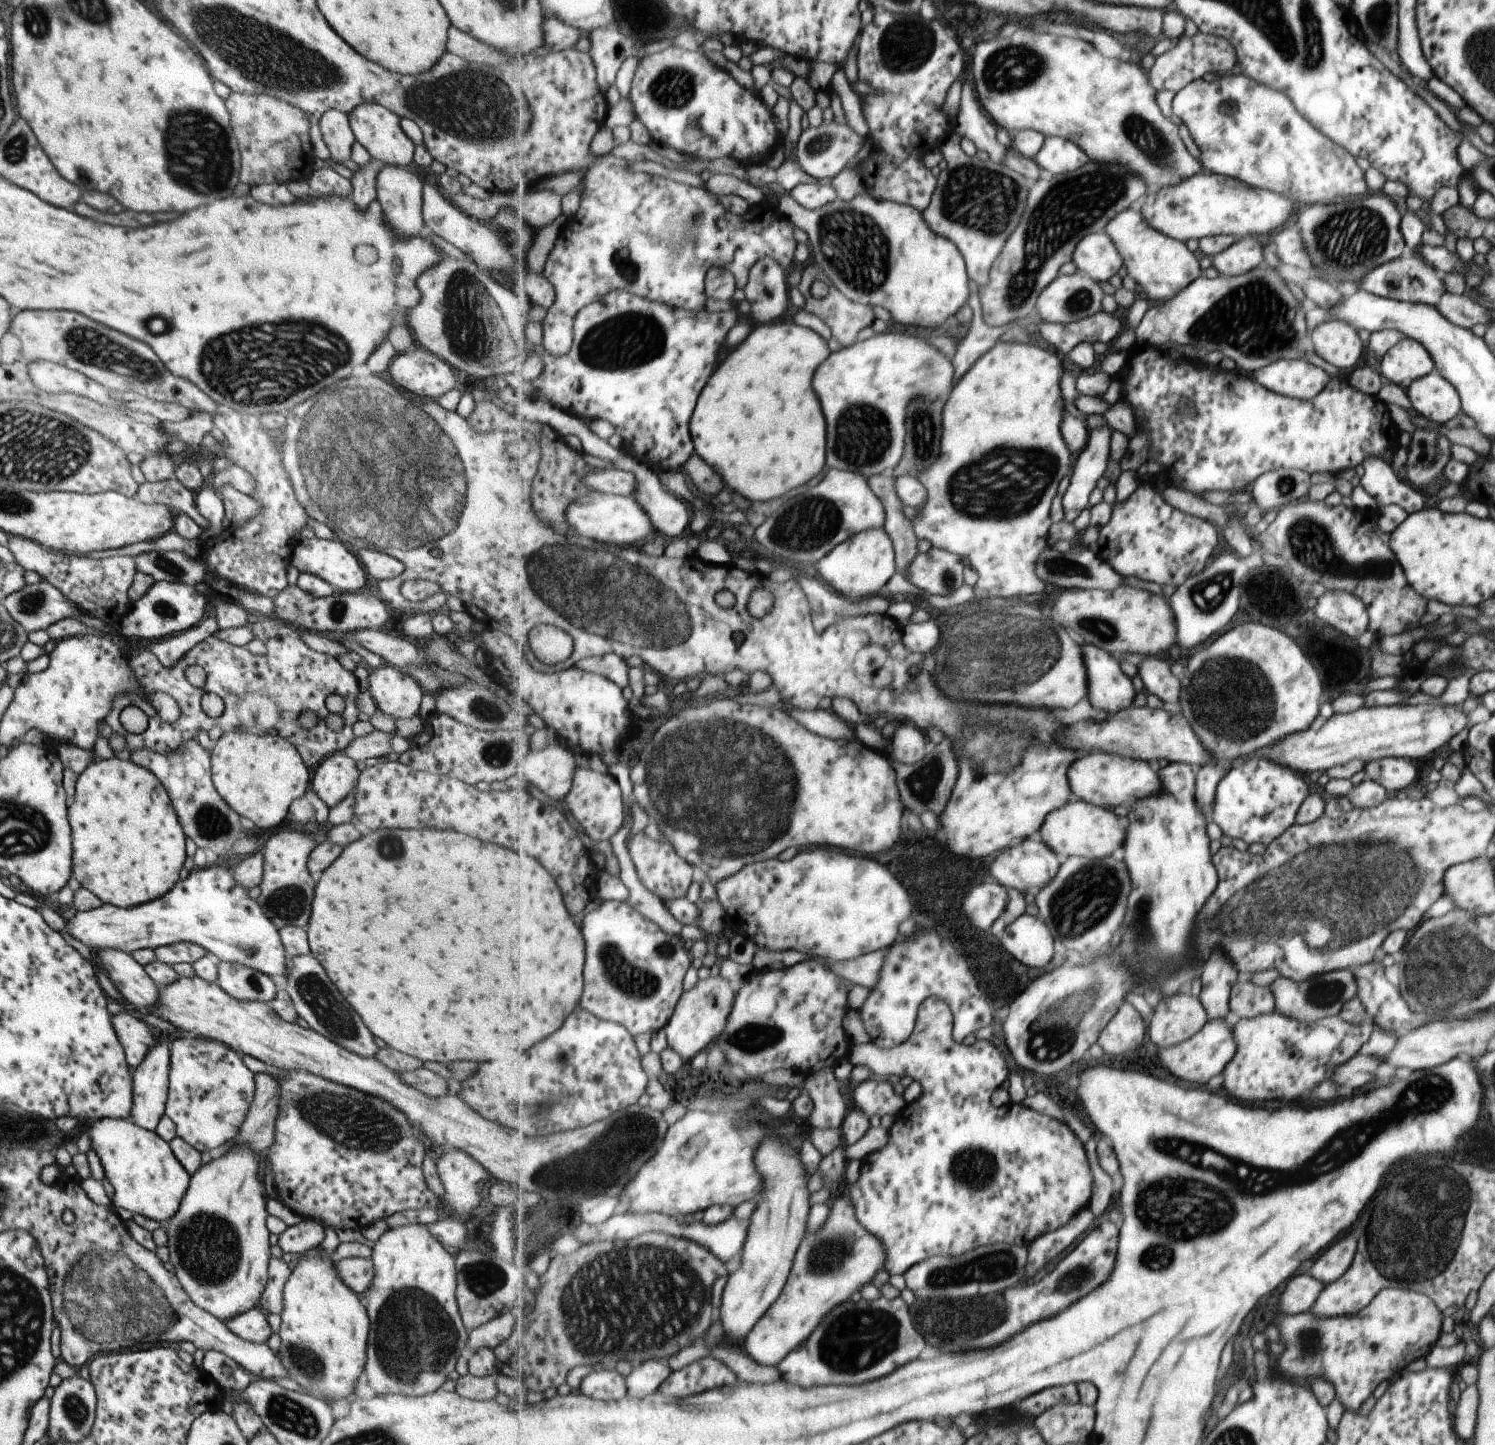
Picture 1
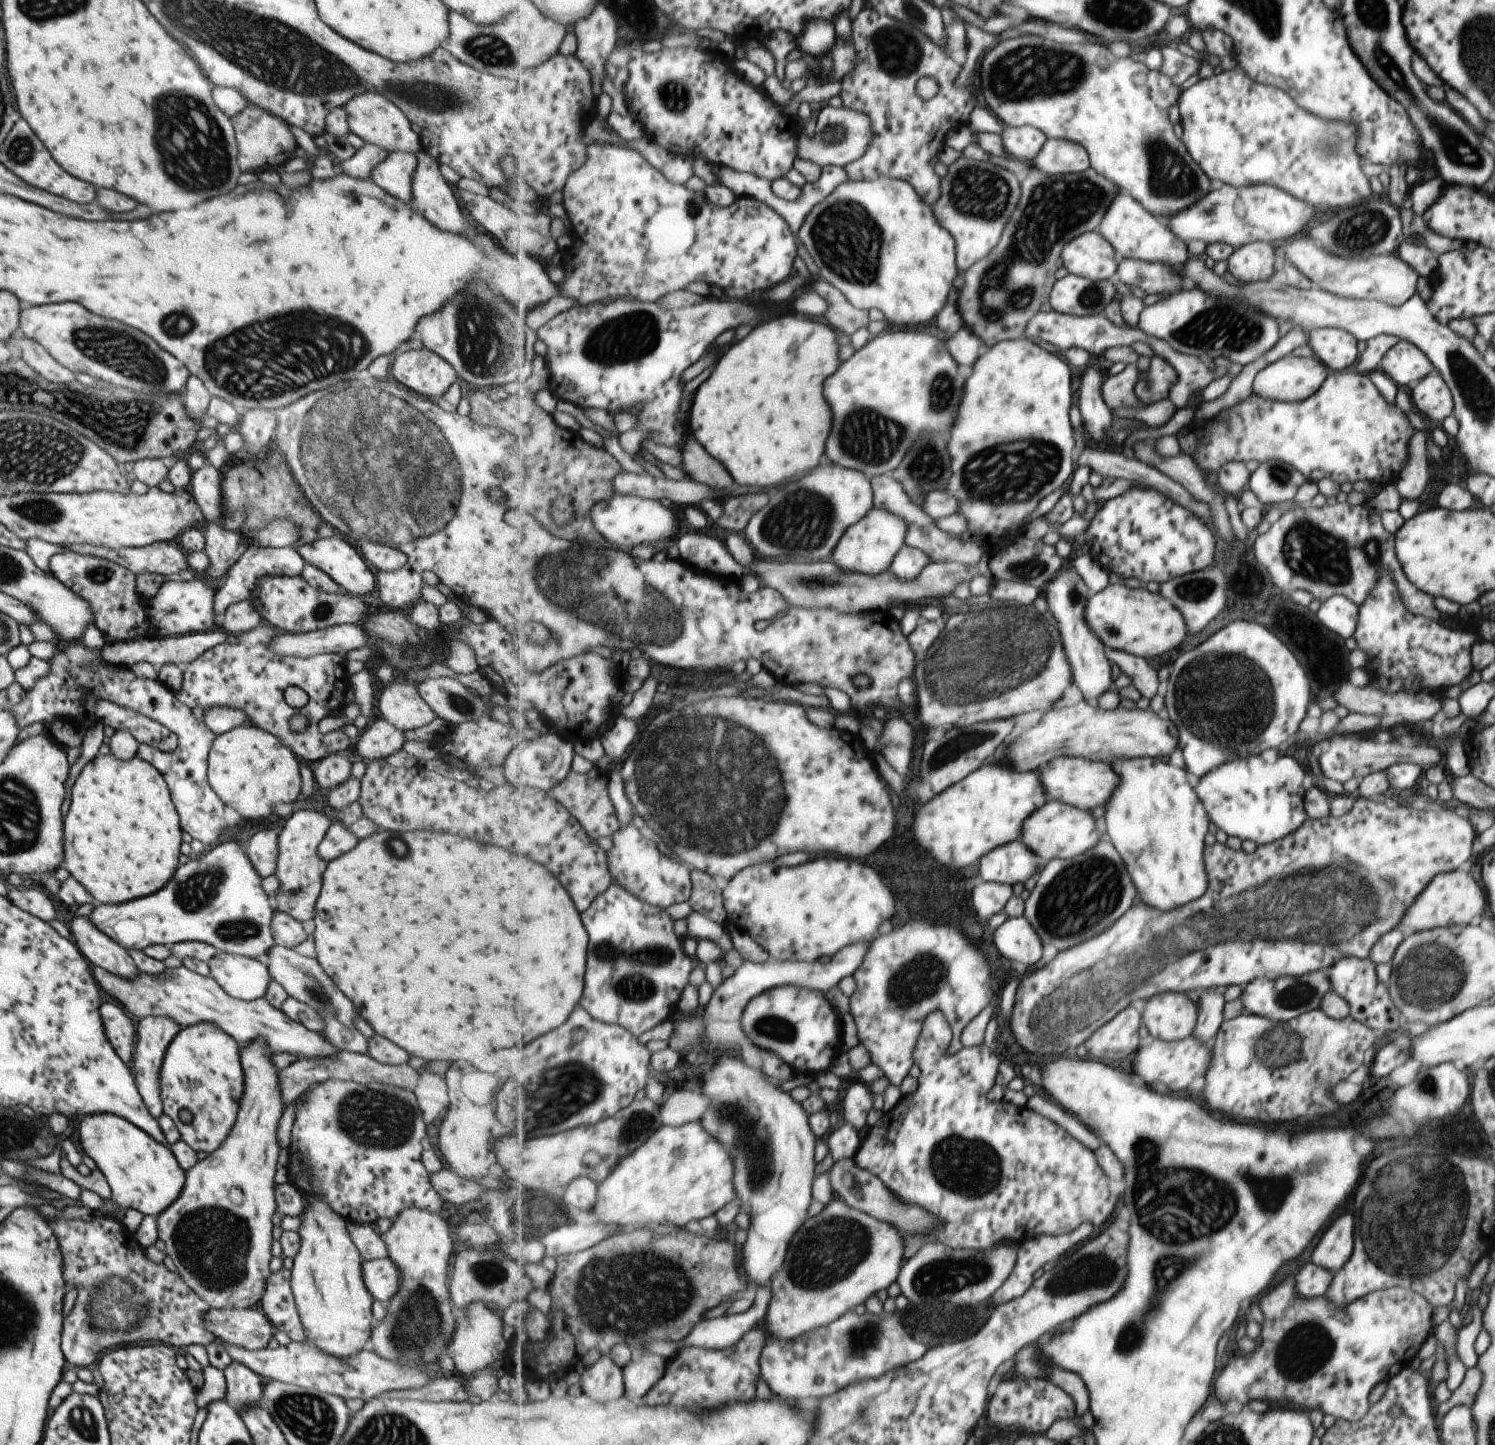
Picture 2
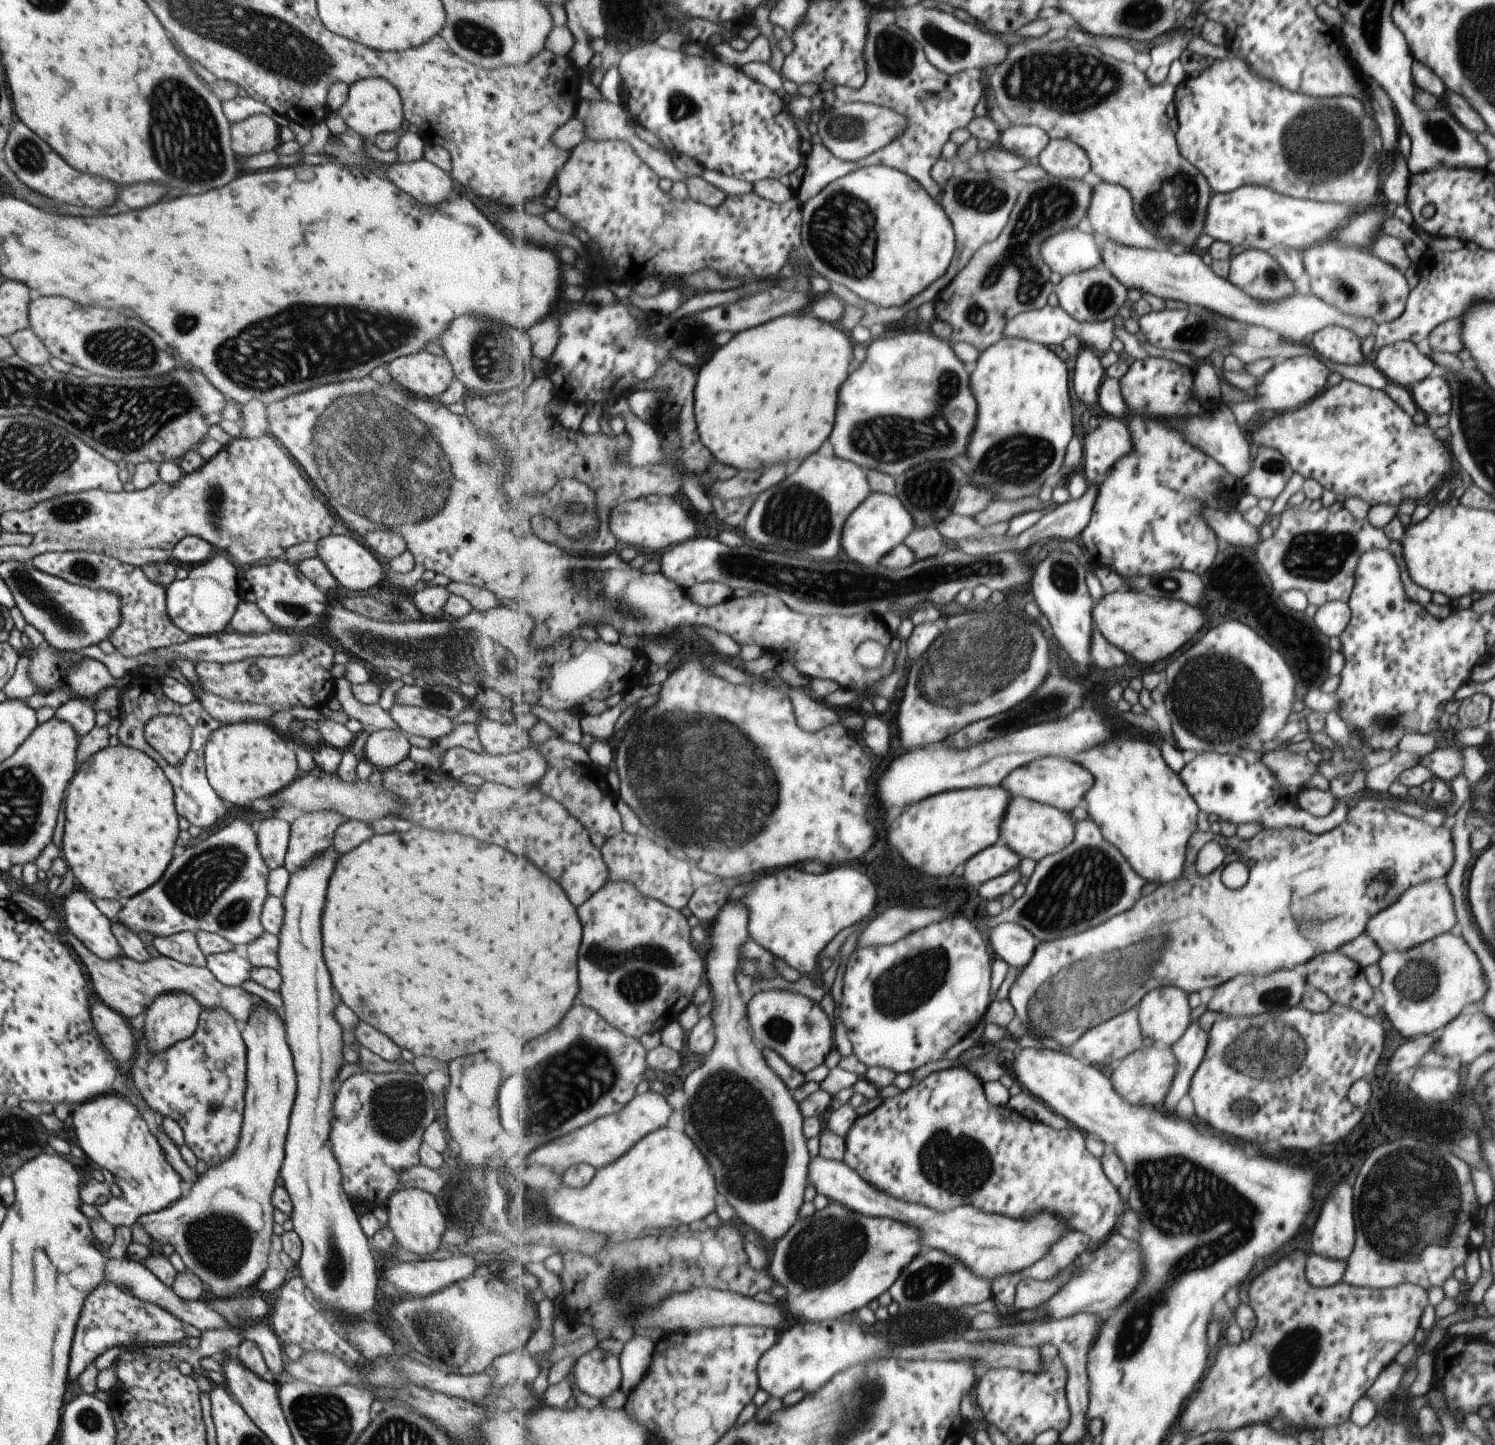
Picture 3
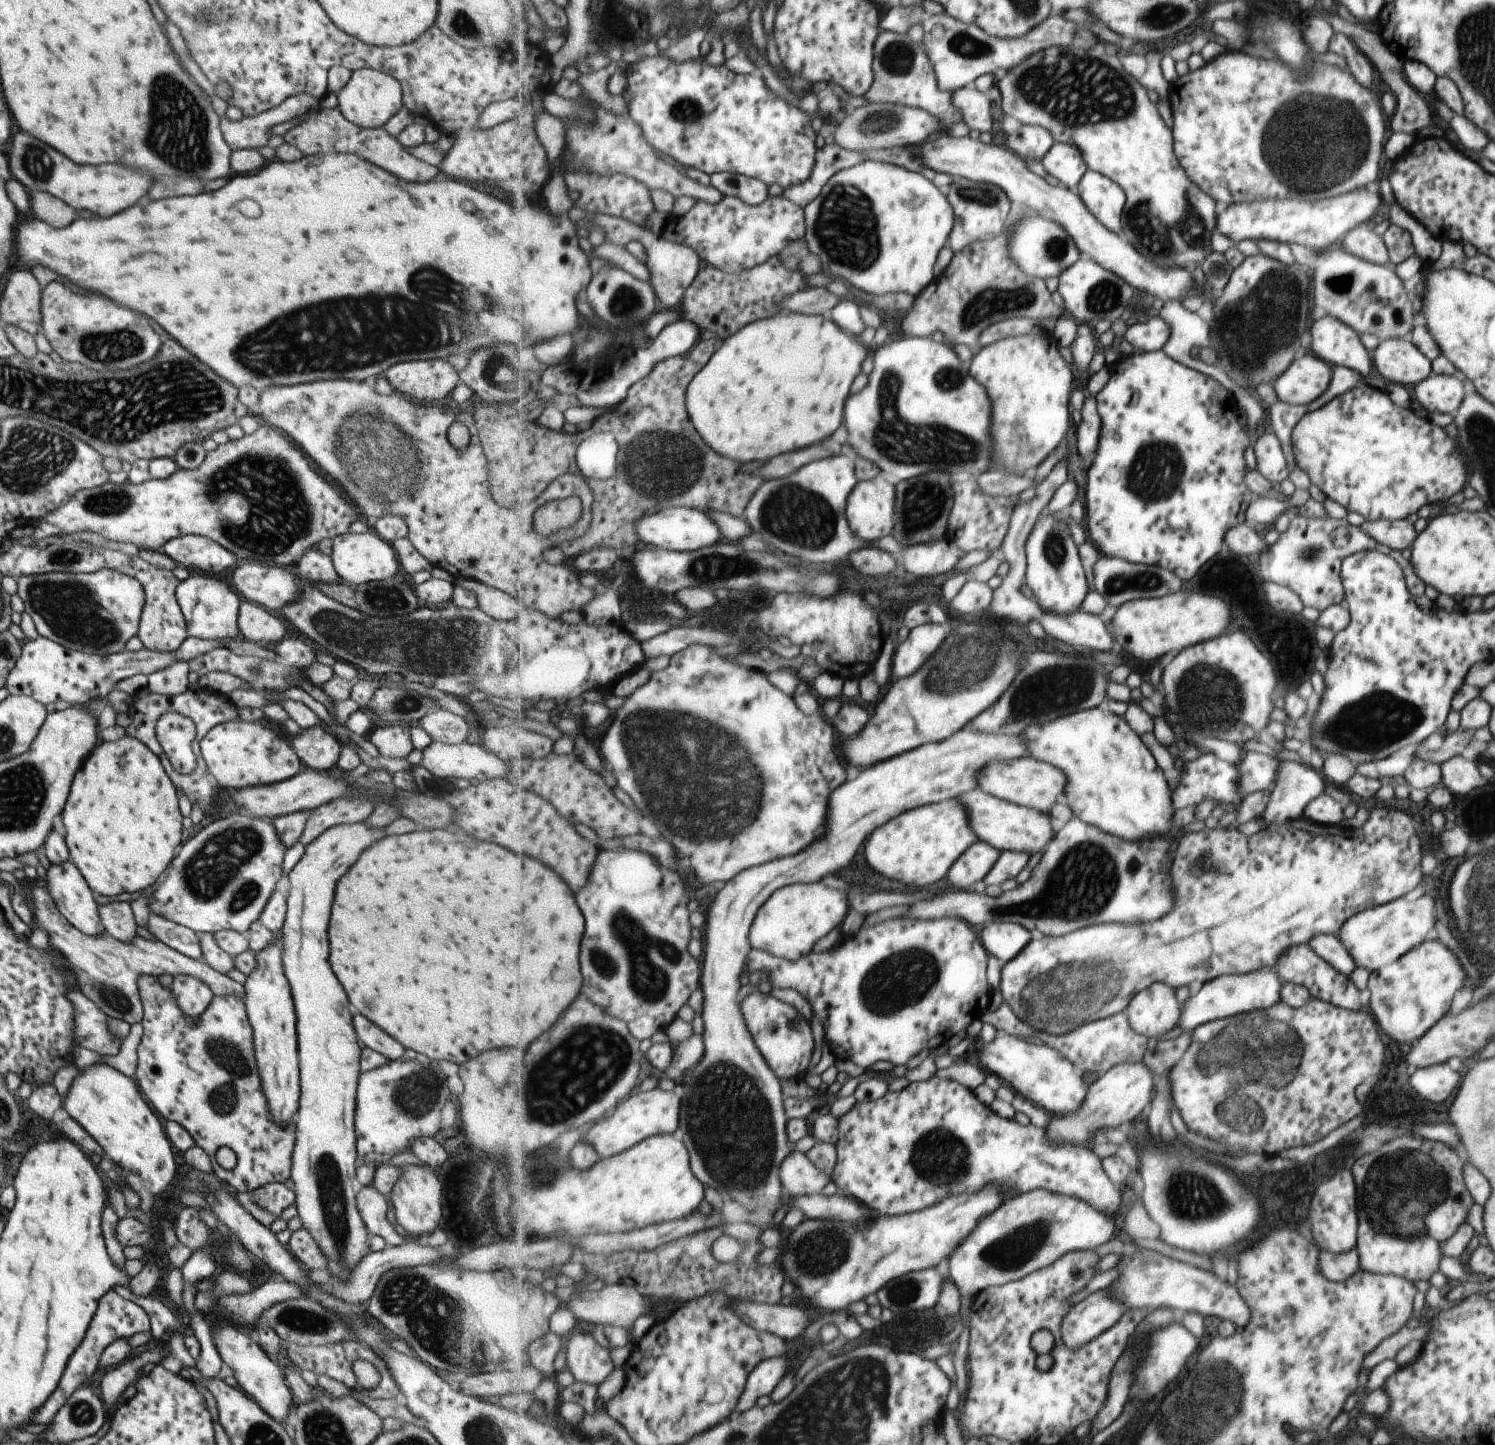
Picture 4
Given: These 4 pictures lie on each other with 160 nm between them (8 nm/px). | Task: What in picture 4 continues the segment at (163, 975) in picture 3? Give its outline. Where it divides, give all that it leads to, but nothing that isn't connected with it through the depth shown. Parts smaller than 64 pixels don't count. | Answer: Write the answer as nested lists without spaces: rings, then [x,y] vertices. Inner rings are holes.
[[[35,886],[30,893],[33,900],[33,925],[45,930],[51,948],[59,952],[65,960],[74,978],[75,988],[107,1017],[125,1021],[128,1025],[139,1024],[142,1019],[142,1002],[136,982],[143,975],[189,975],[207,983],[214,996],[231,994],[242,998],[244,995],[244,986],[240,983],[226,974],[214,971],[203,961],[179,954],[160,940],[148,940],[135,934],[132,941],[122,943],[110,937],[104,930],[95,936],[83,934],[61,916],[46,889]]]

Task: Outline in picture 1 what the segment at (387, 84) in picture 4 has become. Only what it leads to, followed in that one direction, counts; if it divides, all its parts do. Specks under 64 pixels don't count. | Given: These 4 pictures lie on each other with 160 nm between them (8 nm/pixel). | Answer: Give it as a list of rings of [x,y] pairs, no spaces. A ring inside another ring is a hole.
[[[361,104],[348,113],[349,127],[353,137],[366,151],[373,160],[389,166],[399,166],[408,168],[412,166],[412,155],[414,146],[409,138],[403,134],[399,127],[400,117],[383,106],[377,104]]]

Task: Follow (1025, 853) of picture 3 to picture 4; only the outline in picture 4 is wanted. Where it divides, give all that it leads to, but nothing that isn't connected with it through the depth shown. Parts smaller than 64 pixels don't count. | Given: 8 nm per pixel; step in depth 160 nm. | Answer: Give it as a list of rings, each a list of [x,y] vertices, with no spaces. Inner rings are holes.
[[[979,788],[960,794],[955,800],[966,807],[970,815],[970,826],[978,836],[978,840],[994,846],[1001,852],[1017,851],[1032,855],[1045,850],[1049,842],[1057,836],[1057,832],[1053,834],[1051,830],[1051,827],[1057,828],[1057,822],[1052,820],[1048,814],[1010,803]]]

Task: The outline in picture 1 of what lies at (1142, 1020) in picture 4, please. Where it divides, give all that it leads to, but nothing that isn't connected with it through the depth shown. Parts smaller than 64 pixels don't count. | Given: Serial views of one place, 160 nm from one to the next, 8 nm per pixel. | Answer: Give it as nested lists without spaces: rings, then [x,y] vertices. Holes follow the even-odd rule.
[[[1187,994],[1164,998],[1154,1008],[1149,1037],[1159,1048],[1179,1046],[1197,1034],[1209,1018],[1198,998]]]

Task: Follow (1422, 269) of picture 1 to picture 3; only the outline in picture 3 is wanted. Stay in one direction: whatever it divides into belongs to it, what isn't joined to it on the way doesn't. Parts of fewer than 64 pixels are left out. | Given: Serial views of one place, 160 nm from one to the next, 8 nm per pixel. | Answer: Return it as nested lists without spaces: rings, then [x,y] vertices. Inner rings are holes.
[[[1325,240],[1300,250],[1300,260],[1309,278],[1311,293],[1345,314],[1365,316],[1379,325],[1395,321],[1403,313],[1409,293],[1403,273],[1366,249]]]

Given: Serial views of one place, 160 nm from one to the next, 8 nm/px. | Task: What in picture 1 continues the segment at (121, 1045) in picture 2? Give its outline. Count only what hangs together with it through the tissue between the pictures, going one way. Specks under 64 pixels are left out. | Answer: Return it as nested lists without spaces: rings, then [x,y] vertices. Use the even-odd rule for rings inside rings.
[[[125,1011],[110,1018],[115,1036],[123,1048],[125,1063],[131,1068],[137,1068],[158,1036],[154,1036],[141,1020]]]

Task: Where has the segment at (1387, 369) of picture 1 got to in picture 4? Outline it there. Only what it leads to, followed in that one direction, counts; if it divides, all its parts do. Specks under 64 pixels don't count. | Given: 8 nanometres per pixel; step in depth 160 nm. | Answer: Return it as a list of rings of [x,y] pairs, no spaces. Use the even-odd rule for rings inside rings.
[[[1407,337],[1382,339],[1377,343],[1372,353],[1374,354],[1376,372],[1388,383],[1401,383],[1410,388],[1427,378],[1429,372],[1432,372],[1429,370],[1429,359],[1414,343],[1410,343]]]

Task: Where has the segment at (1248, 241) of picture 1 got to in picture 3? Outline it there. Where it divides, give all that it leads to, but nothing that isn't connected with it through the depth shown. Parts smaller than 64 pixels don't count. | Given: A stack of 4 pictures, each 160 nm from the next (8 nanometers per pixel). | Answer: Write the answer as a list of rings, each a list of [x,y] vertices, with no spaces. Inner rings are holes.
[[[1253,248],[1230,258],[1226,279],[1261,302],[1281,300],[1296,292],[1291,284],[1293,280],[1289,280],[1278,262],[1269,254]]]

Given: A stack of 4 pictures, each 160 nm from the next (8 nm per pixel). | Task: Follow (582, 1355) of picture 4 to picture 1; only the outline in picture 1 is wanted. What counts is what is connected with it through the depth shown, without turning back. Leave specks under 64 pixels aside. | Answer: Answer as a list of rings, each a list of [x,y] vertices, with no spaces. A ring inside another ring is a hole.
[[[604,1367],[593,1370],[582,1380],[581,1391],[588,1398],[599,1400],[621,1400],[630,1392],[625,1377]]]

